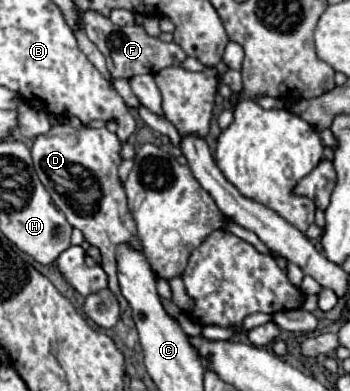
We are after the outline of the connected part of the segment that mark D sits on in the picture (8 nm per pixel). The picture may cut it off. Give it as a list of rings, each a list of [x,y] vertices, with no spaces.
[[[57,124],[47,134],[37,136],[35,144],[31,148],[35,172],[41,180],[41,184],[51,194],[55,206],[65,214],[67,222],[73,228],[79,228],[91,246],[99,248],[101,268],[105,270],[105,274],[109,278],[109,290],[113,294],[117,294],[125,306],[125,300],[121,298],[119,284],[117,284],[117,246],[129,244],[137,252],[143,252],[143,246],[141,246],[141,240],[137,236],[137,224],[133,220],[133,214],[127,208],[127,194],[125,194],[123,182],[117,174],[117,170],[123,162],[119,152],[121,152],[121,140],[117,138],[115,132],[109,132],[107,128],[71,128],[65,124]]]

